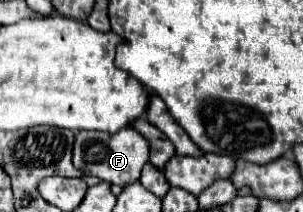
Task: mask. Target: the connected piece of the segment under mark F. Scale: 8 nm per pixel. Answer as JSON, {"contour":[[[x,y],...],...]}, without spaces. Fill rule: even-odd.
{"contour":[[[123,128],[117,134],[83,130],[75,136],[75,146],[73,146],[73,164],[75,164],[75,168],[79,168],[83,174],[97,176],[103,182],[117,184],[117,186],[129,186],[129,184],[139,180],[141,168],[147,162],[149,162],[149,144],[133,128]]]}

